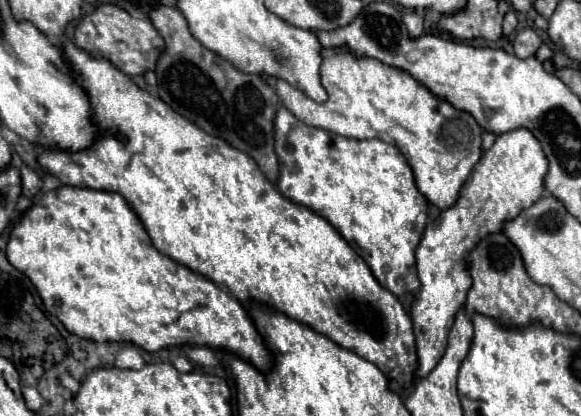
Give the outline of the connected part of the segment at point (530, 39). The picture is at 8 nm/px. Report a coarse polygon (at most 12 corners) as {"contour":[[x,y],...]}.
{"contour":[[532,29],[516,33],[512,45],[518,57],[534,57],[540,37]]}

